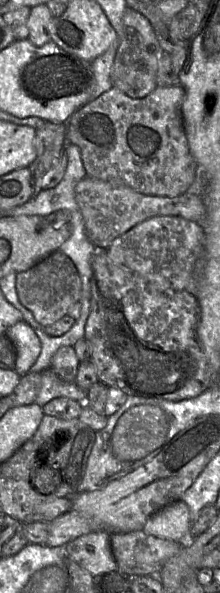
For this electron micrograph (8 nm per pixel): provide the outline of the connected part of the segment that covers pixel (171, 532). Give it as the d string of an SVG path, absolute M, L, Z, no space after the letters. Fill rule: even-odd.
M179 500L153 514L142 530L146 534L176 541L185 546L189 545L193 539L190 536L192 523L188 505Z

